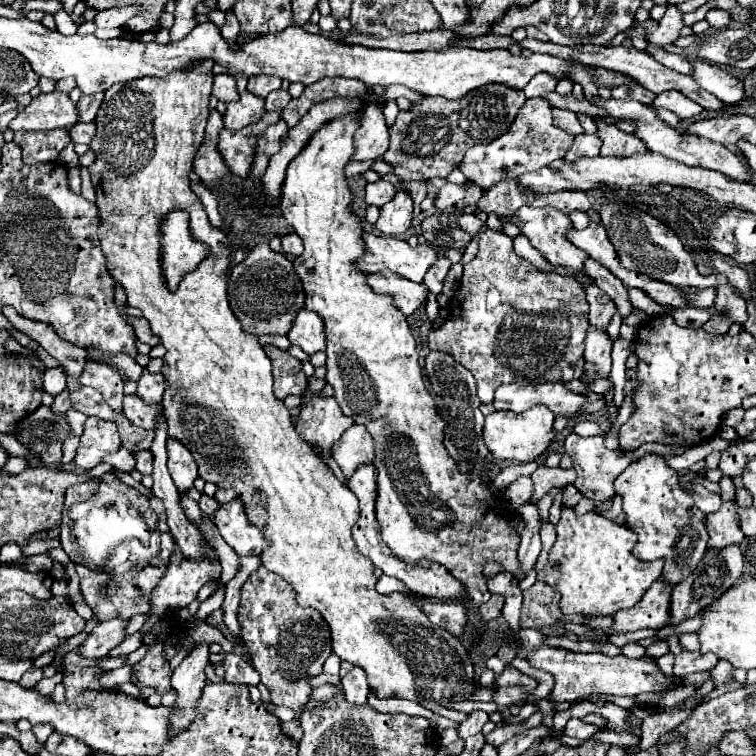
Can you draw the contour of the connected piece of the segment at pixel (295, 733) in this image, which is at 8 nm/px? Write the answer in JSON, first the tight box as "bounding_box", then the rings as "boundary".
{"bounding_box":[281,718,303,742],"boundary":[[[294,718],[292,721],[289,722],[283,722],[281,727],[283,733],[295,742],[299,742],[299,740],[303,736],[303,730],[299,725],[297,718]]]}

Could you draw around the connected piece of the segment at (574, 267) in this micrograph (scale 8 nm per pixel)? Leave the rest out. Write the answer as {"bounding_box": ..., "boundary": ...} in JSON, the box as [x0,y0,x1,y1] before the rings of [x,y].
{"bounding_box":[509,206,593,288],"boundary":[[[523,206],[523,208],[519,210],[519,214],[515,214],[515,218],[511,218],[509,222],[519,222],[521,232],[531,240],[531,244],[541,252],[541,256],[543,256],[549,264],[553,264],[553,266],[563,266],[563,268],[571,270],[571,272],[573,272],[573,278],[575,278],[583,288],[587,288],[589,284],[593,284],[593,280],[591,280],[591,278],[587,276],[587,272],[585,272],[585,260],[587,260],[589,256],[587,256],[583,250],[579,250],[577,246],[573,246],[573,244],[569,242],[569,238],[567,238],[567,234],[569,234],[571,228],[573,228],[573,224],[571,224],[571,220],[569,220],[567,214],[563,214],[563,212],[559,212],[559,210],[551,208],[551,206],[547,206],[547,208]]]}

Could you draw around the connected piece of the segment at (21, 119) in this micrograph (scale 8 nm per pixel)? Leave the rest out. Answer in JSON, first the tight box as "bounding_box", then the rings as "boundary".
{"bounding_box":[9,92,77,130],"boundary":[[[51,92],[35,96],[29,106],[21,108],[15,120],[9,122],[9,130],[55,130],[71,128],[73,124],[77,124],[75,104],[67,94]]]}

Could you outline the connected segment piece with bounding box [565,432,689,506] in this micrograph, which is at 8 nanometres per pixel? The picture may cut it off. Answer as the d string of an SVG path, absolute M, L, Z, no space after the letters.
M571 432L571 434L565 438L565 452L571 456L571 460L573 460L573 468L575 468L575 472L577 472L575 488L577 488L577 490L579 490L579 492L581 492L585 498L589 498L589 500L591 500L595 506L599 506L599 504L603 504L603 502L613 500L613 496L615 496L613 482L615 482L615 478L621 474L621 470L625 470L625 468L627 468L631 462L649 453L680 455L689 449L686 448L685 450L681 450L681 448L677 446L663 445L659 443L647 443L641 445L636 450L626 452L621 455L621 452L607 450L603 442L605 442L605 438L603 438L603 436L581 438L581 436L577 436L575 432Z

